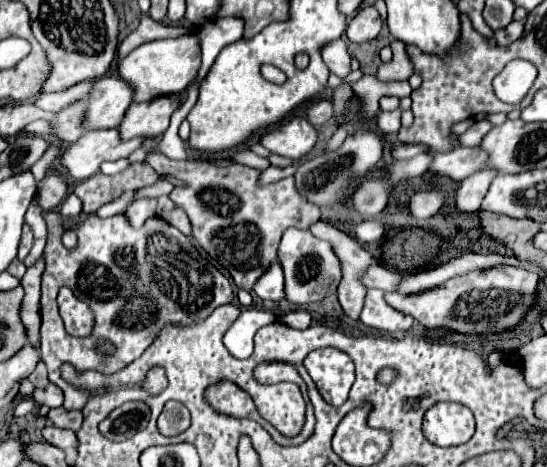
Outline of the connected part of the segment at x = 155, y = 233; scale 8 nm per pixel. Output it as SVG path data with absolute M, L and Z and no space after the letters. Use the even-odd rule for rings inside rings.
M55 211L47 213L45 221L49 227L49 239L43 253L45 273L41 295L47 299L41 299L43 325L39 351L43 363L47 365L49 381L65 393L63 407L67 411L83 409L91 395L71 383L65 383L65 379L61 377L61 367L65 363L79 373L91 370L105 374L115 373L127 363L141 357L141 353L153 343L153 339L165 325L199 323L207 319L215 307L231 303L235 299L229 279L201 257L193 239L183 235L177 227L169 225L157 215L149 217L141 225L141 229L131 227L125 213L107 219L87 217L77 231L79 243L75 249L65 249L61 245L61 235L67 227L71 227L71 221L67 225L65 219ZM61 287L69 287L77 295L77 299L85 301L93 311L95 325L91 335L83 337L83 343L79 337L67 335L59 317L57 293ZM99 339L109 339L111 343L115 343L115 353L99 353L95 348Z

